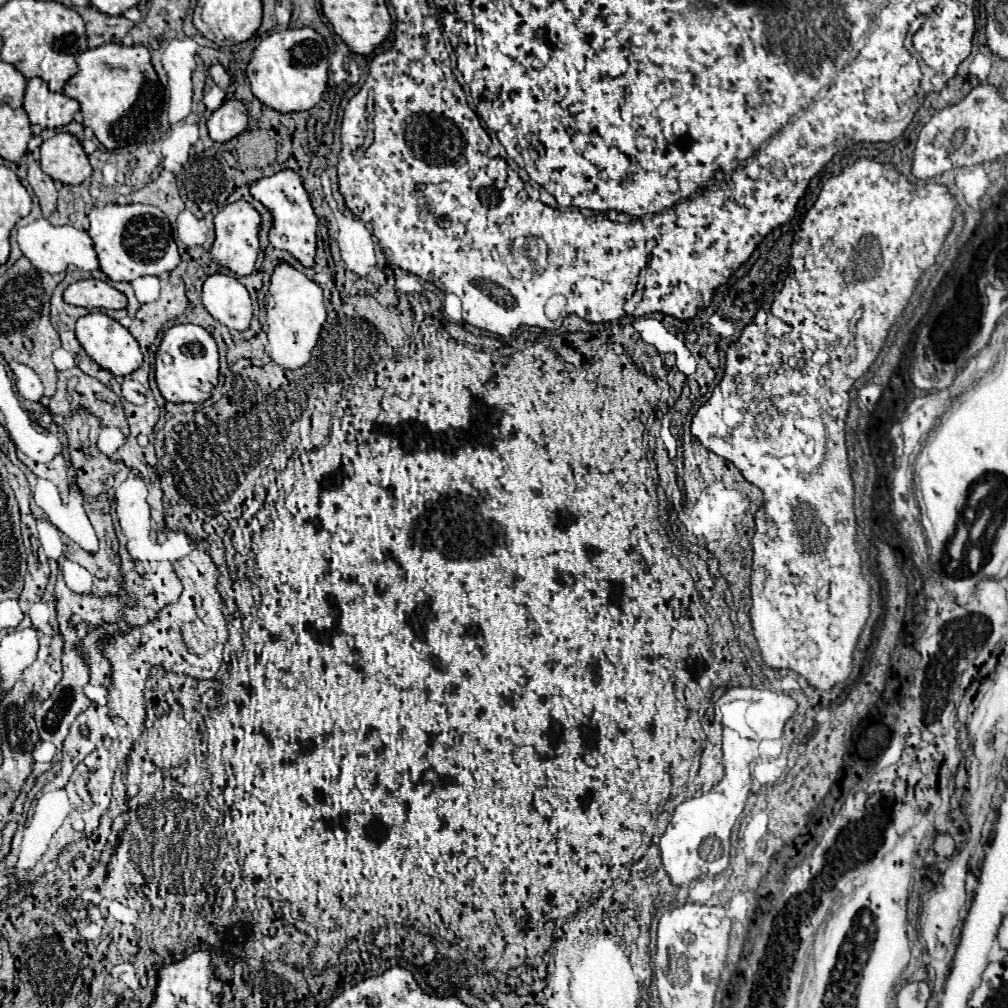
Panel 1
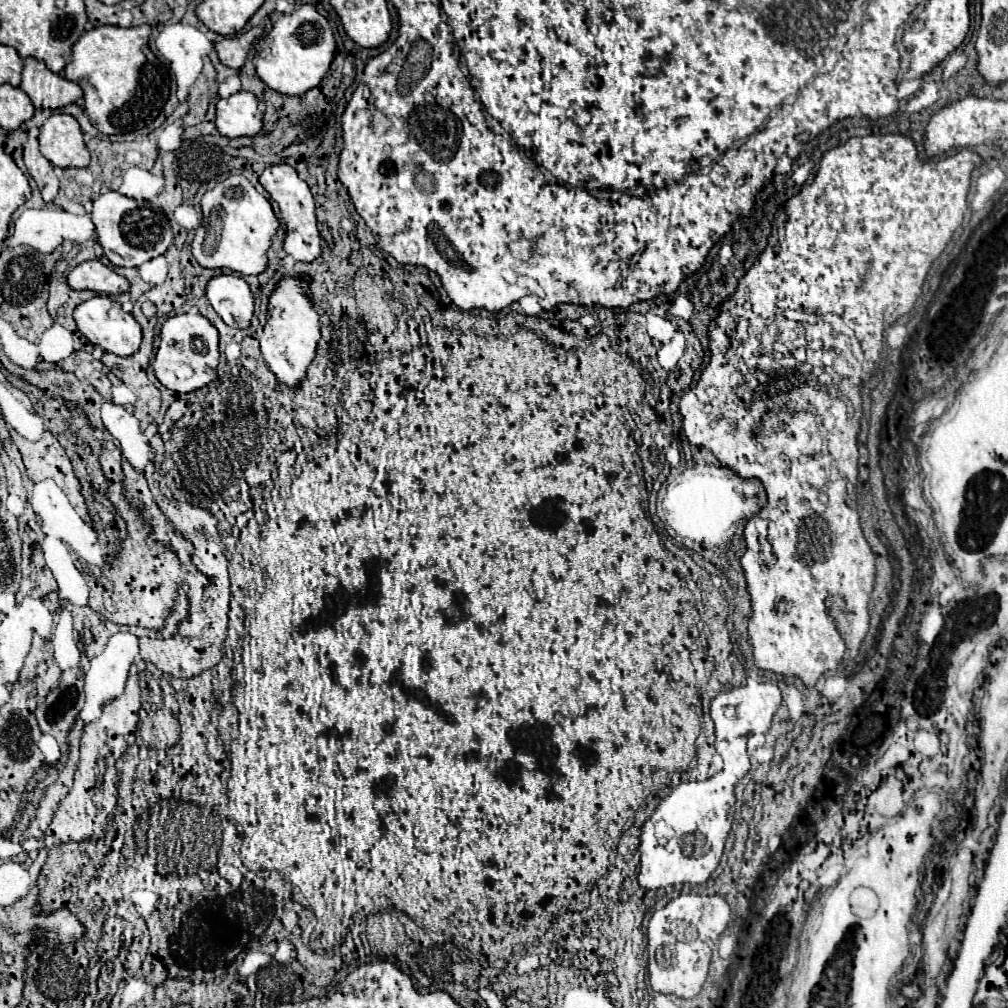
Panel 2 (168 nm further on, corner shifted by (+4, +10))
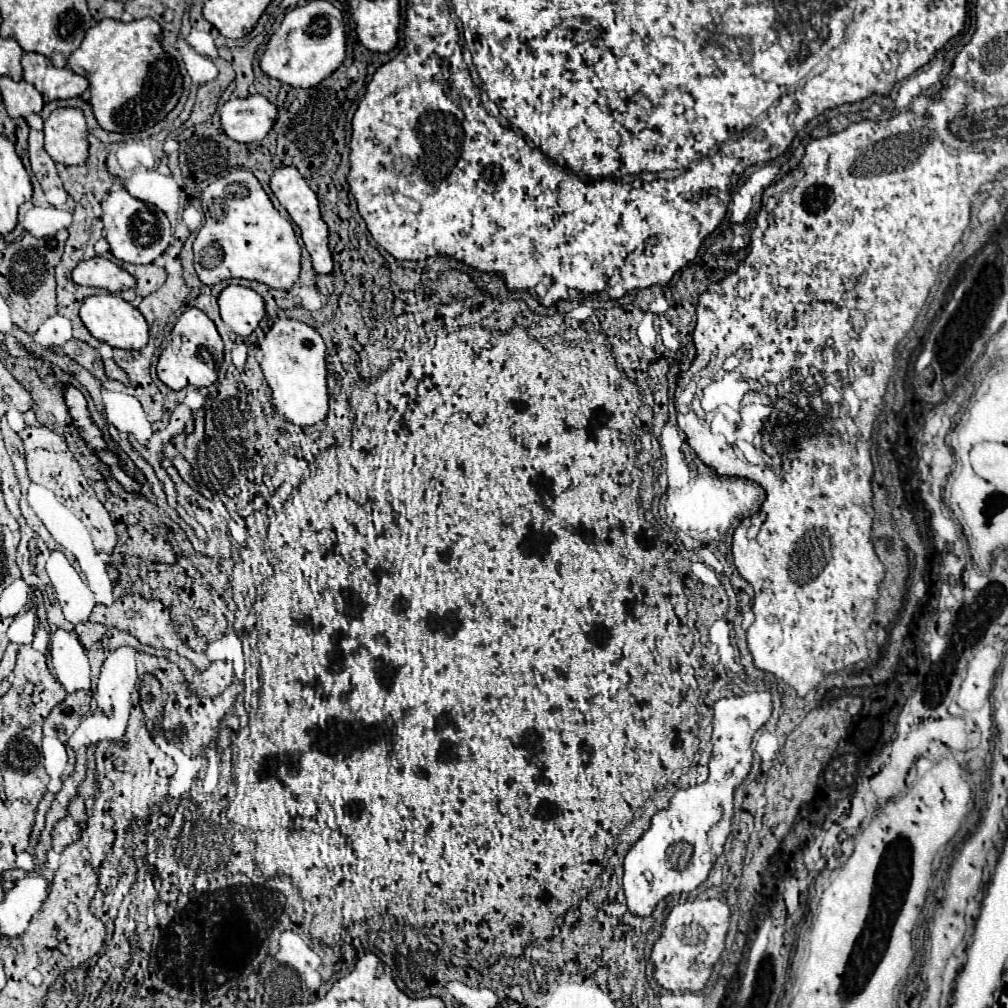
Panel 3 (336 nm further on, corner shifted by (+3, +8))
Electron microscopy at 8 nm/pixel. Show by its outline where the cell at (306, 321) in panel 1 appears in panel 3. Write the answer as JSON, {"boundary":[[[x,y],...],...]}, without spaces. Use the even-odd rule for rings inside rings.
{"boundary":[[[277,319],[259,343],[263,351],[261,369],[273,391],[277,413],[295,425],[315,425],[327,415],[327,369],[325,343],[321,335],[297,319]]]}

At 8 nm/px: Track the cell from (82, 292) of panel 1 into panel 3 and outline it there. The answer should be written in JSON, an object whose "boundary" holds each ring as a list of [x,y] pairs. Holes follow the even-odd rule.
{"boundary":[[[93,257],[89,261],[81,261],[73,269],[73,281],[77,285],[99,287],[109,293],[121,293],[135,287],[135,279],[105,257]]]}

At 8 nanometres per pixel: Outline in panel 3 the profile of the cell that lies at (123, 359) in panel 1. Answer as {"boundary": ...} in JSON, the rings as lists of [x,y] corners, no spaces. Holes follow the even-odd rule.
{"boundary":[[[101,293],[85,299],[81,307],[81,321],[87,327],[87,331],[101,343],[107,343],[117,349],[143,349],[147,345],[149,327],[145,317],[127,301],[113,293]]]}

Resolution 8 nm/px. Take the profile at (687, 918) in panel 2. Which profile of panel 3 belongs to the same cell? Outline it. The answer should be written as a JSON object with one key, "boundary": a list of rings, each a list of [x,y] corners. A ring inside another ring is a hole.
{"boundary":[[[695,899],[675,905],[669,911],[663,931],[651,951],[655,981],[669,991],[701,991],[725,947],[727,929],[729,905],[719,899]]]}

